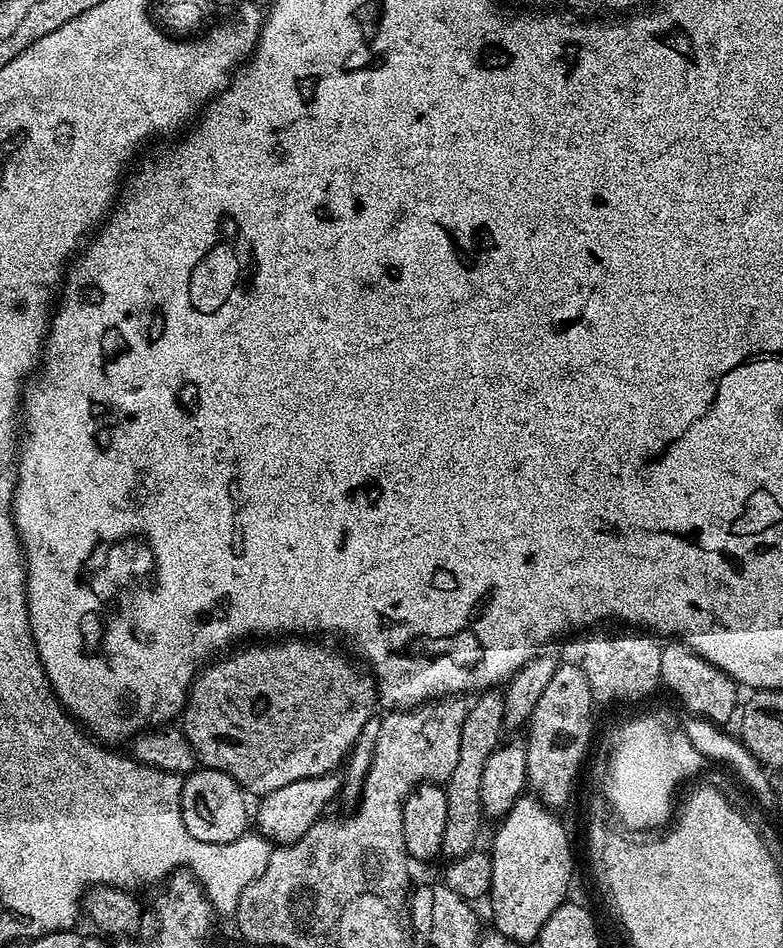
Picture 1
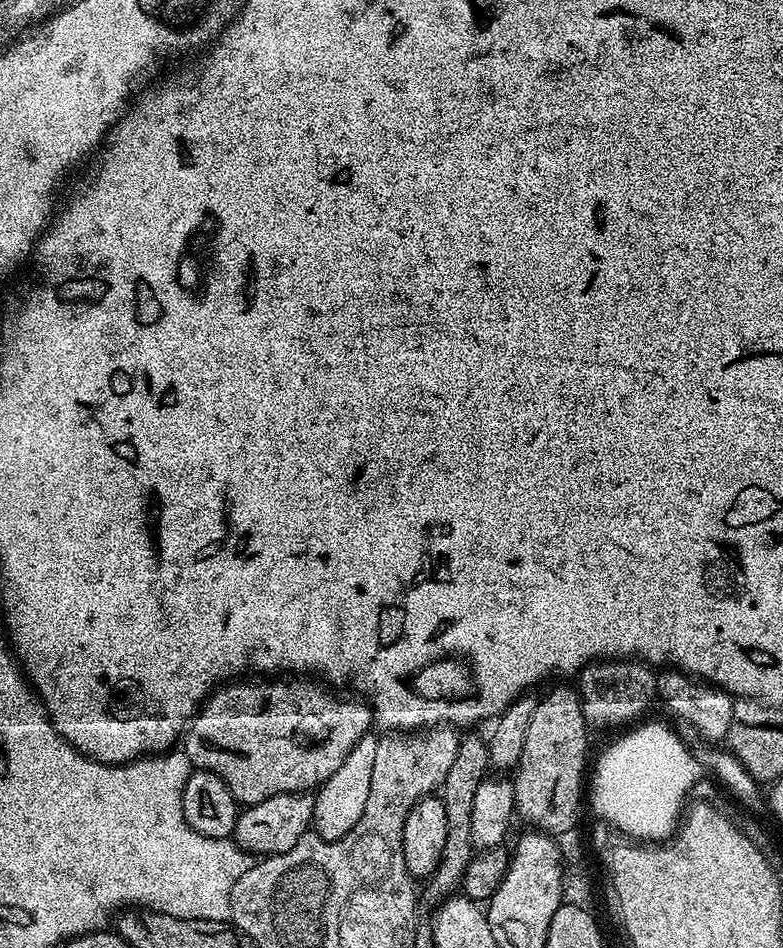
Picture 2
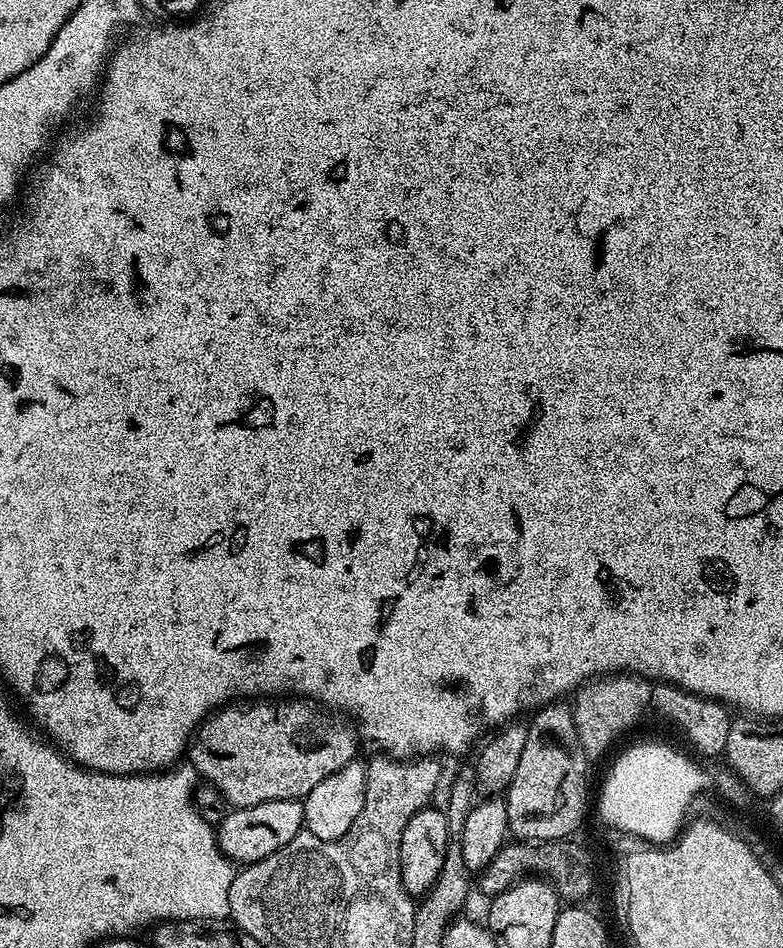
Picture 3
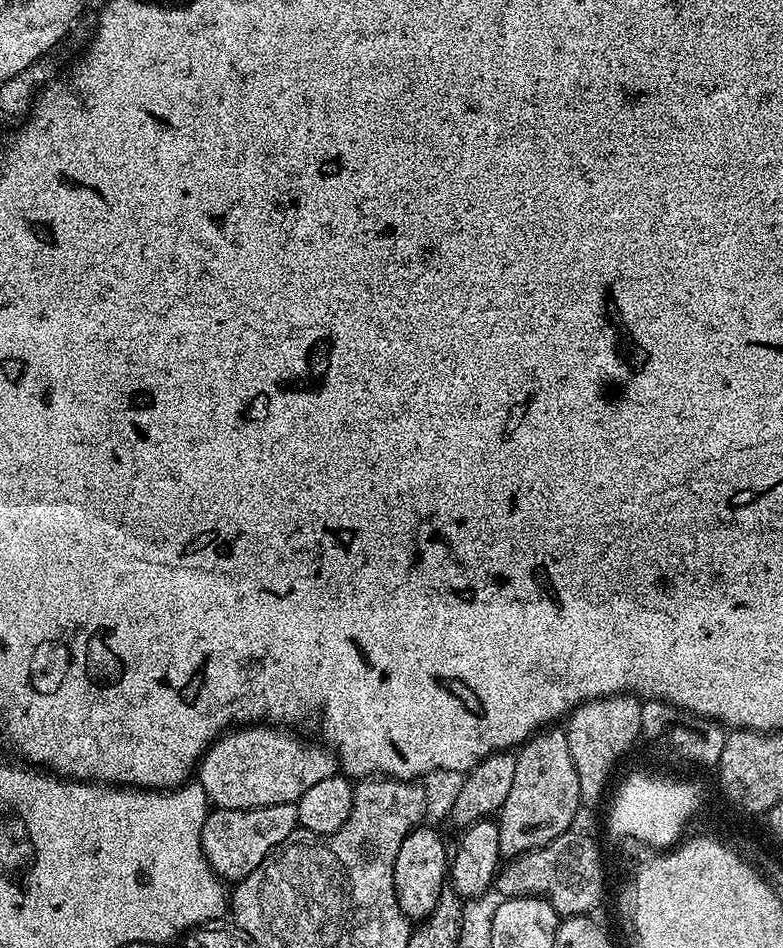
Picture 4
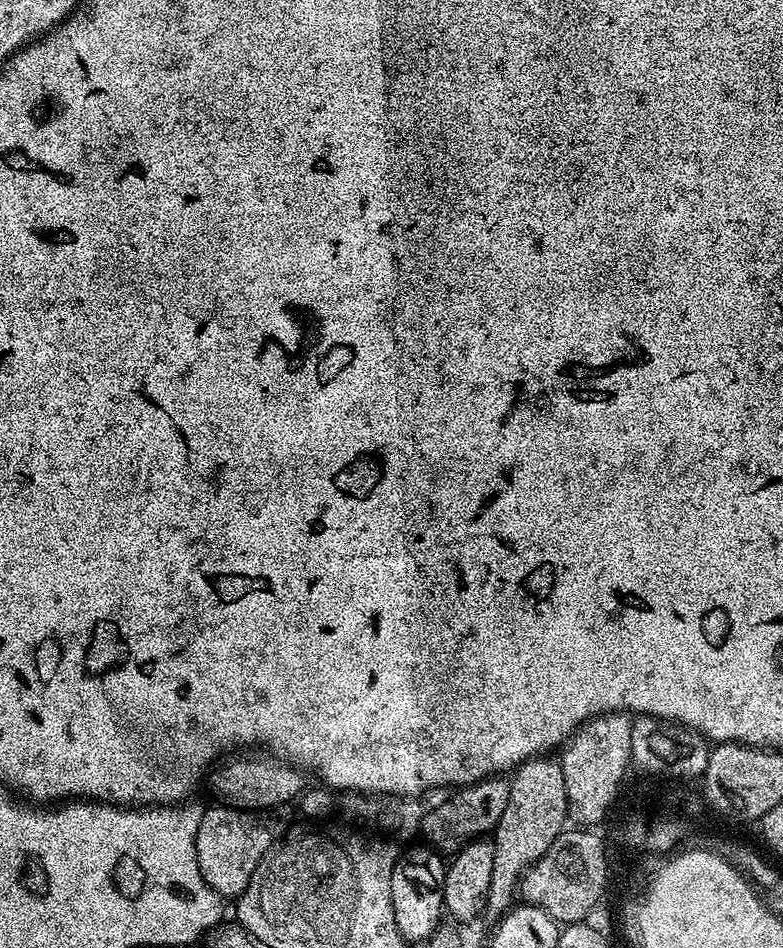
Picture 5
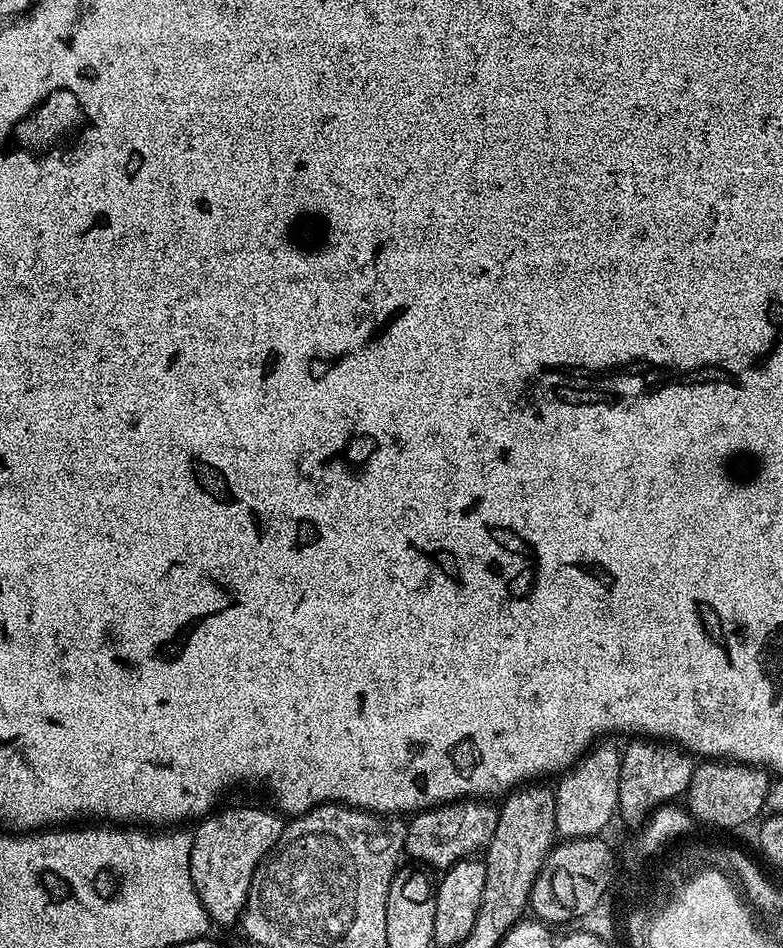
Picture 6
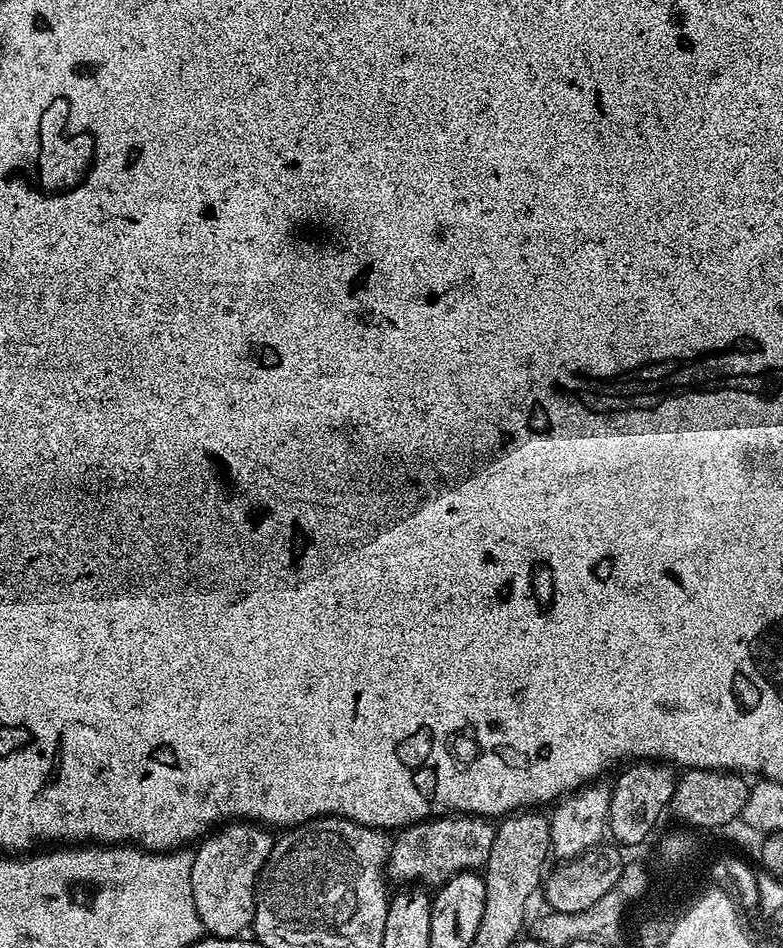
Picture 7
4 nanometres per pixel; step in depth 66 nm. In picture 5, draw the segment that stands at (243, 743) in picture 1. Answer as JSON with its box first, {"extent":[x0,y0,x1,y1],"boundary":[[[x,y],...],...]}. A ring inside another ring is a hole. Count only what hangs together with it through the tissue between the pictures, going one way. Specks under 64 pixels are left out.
{"extent":[210,754,305,810],"boundary":[[[236,754],[211,769],[210,781],[221,805],[245,810],[276,810],[279,804],[288,804],[292,799],[295,801],[305,791],[303,771],[285,766],[275,758],[263,760],[260,756],[263,755]]]}

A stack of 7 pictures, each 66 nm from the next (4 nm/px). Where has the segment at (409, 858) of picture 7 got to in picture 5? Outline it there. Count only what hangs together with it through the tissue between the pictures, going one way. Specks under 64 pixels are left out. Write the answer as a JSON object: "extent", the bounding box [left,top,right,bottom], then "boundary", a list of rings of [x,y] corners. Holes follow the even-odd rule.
{"extent":[421,776,510,854],"boundary":[[[502,776],[488,777],[478,783],[463,785],[450,795],[450,800],[440,803],[425,813],[421,820],[421,835],[431,847],[444,854],[454,854],[469,840],[479,839],[492,831],[502,820],[502,813],[509,802],[510,782]]]}

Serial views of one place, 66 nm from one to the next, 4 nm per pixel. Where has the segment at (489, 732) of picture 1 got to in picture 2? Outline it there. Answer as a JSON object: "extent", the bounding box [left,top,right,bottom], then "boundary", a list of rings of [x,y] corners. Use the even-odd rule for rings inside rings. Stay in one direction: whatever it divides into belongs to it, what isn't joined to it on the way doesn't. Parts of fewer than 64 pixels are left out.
{"extent":[422,736,489,906],"boundary":[[[460,736],[458,754],[446,773],[444,783],[438,789],[440,800],[446,806],[446,842],[442,845],[442,858],[438,866],[427,877],[425,888],[422,888],[422,900],[431,906],[439,906],[463,885],[464,874],[474,855],[470,838],[470,810],[474,807],[474,794],[478,786],[489,775],[488,741],[480,736]]]}

